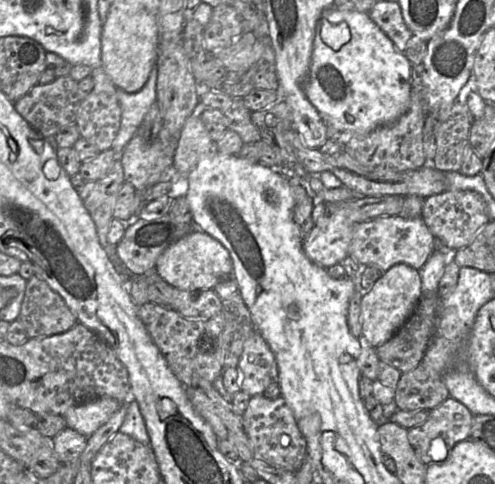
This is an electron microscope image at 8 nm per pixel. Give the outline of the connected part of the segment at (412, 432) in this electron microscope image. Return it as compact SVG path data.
M448 397L439 406L429 410L422 424L408 429L408 440L418 458L428 466L433 462L429 454L433 440L442 439L450 452L456 443L470 438L473 416L465 405Z

